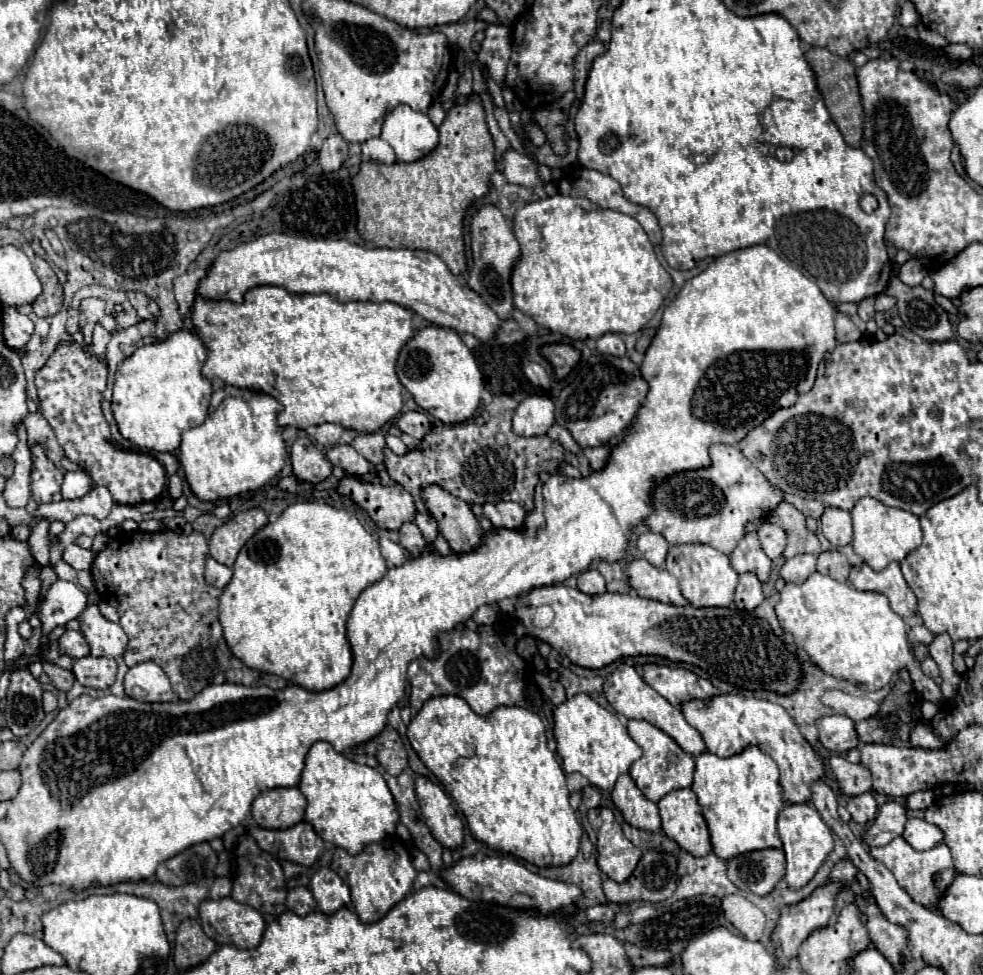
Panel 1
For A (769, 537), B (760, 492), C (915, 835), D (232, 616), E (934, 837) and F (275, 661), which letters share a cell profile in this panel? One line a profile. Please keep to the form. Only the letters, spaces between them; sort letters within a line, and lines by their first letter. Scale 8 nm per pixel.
A
B
C E
D F

